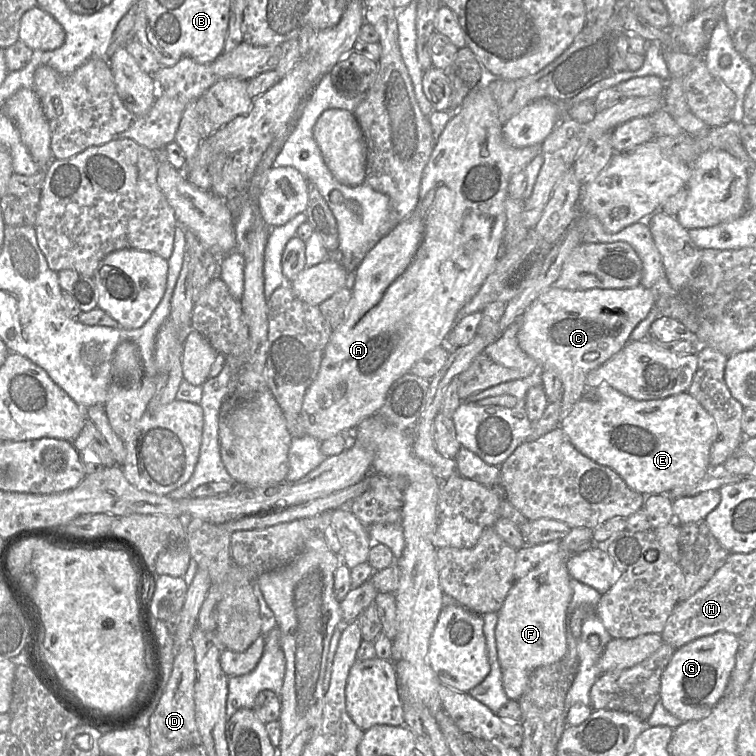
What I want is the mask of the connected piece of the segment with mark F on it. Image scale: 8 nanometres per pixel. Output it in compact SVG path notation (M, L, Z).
M573 528L560 541L559 549L536 565L526 576L515 581L509 590L501 609L495 629L498 661L502 672L502 684L508 699L519 700L526 690L533 670L560 660L568 651L566 640L567 608L572 597L571 576L567 560L582 543L592 541L593 529Z

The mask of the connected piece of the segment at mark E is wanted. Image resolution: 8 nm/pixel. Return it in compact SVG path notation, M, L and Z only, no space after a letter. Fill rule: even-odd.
M601 385L593 390L592 397L583 397L575 403L572 409L562 418L560 427L568 436L573 446L584 456L594 462L607 466L614 470L632 490L648 496L651 494L669 493L675 488L690 488L699 483L709 474L710 451L717 436L717 427L714 418L704 409L704 407L687 391L672 396L655 400L635 400L624 395L609 385Z

